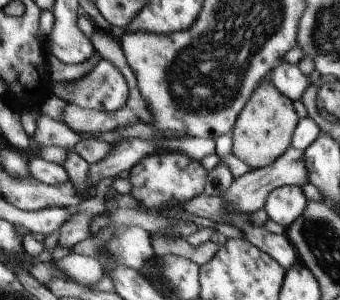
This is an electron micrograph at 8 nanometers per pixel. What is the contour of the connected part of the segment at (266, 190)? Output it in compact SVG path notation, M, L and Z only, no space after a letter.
M288 147L286 151L277 157L270 165L263 167L262 169L253 169L248 173L242 175L242 177L236 177L230 183L230 187L222 193L221 197L226 201L228 209L234 213L254 213L258 209L264 207L264 201L266 201L266 195L270 195L270 191L278 189L282 186L298 186L306 185L308 182L308 173L306 173L306 167L304 167L304 159L302 159L302 151Z

